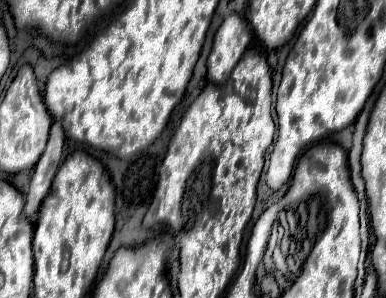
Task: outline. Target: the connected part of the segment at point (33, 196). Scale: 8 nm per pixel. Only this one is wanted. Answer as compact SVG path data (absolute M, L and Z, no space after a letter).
M53 123L51 133L49 133L49 143L45 153L41 155L39 163L33 169L33 177L31 177L31 185L29 185L29 193L27 193L27 203L23 209L23 215L35 223L37 221L37 211L45 199L45 195L49 193L51 181L59 169L61 163L61 153L63 153L63 145L65 145L65 135L61 131L61 123Z

